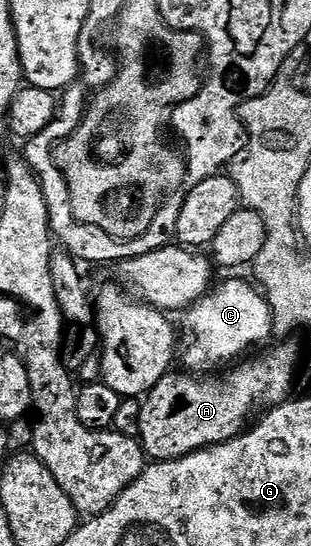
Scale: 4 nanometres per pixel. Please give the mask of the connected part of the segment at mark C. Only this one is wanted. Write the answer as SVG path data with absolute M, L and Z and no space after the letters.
M222 283L219 287L217 284L203 299L197 299L186 308L182 331L180 327L180 361L182 357L187 372L217 372L241 360L249 352L246 351L249 347L271 338L269 307L263 296L247 283Z

